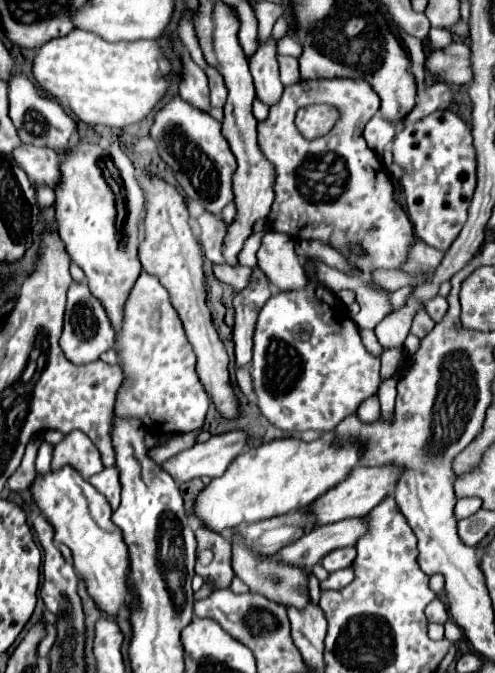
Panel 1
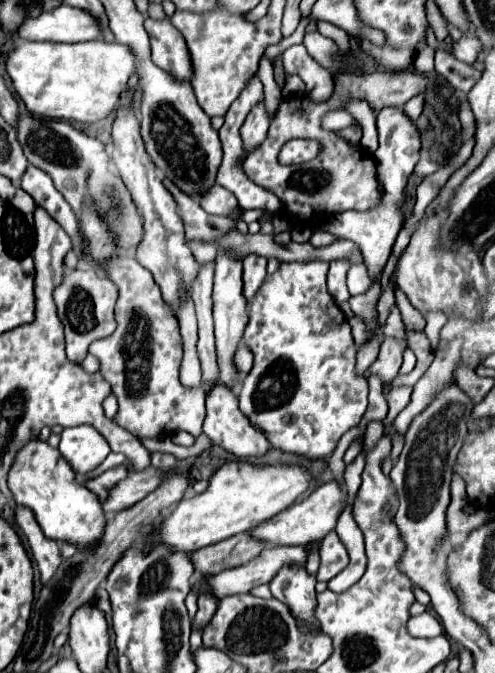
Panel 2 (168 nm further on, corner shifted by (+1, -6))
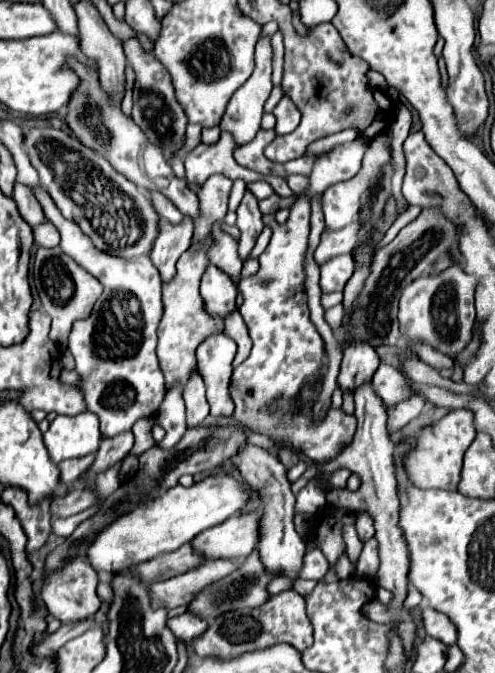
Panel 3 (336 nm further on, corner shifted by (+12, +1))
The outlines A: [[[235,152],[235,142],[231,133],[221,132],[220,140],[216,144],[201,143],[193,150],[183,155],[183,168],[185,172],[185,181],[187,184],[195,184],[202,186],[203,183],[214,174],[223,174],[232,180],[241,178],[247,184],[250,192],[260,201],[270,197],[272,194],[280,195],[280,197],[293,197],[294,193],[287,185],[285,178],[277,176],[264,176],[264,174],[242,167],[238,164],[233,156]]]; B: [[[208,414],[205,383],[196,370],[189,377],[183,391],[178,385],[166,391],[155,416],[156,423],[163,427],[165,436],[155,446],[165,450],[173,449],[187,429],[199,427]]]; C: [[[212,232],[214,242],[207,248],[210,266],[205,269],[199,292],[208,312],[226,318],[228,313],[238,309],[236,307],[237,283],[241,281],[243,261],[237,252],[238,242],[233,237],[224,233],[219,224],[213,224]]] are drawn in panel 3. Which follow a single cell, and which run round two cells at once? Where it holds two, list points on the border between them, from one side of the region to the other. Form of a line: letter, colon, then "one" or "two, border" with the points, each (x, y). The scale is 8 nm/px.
A: two, border (246, 183), (264, 180), (274, 193)
B: two, border (182, 391), (184, 420), (189, 428)
C: two, border (210, 264), (214, 264), (223, 270), (236, 284)

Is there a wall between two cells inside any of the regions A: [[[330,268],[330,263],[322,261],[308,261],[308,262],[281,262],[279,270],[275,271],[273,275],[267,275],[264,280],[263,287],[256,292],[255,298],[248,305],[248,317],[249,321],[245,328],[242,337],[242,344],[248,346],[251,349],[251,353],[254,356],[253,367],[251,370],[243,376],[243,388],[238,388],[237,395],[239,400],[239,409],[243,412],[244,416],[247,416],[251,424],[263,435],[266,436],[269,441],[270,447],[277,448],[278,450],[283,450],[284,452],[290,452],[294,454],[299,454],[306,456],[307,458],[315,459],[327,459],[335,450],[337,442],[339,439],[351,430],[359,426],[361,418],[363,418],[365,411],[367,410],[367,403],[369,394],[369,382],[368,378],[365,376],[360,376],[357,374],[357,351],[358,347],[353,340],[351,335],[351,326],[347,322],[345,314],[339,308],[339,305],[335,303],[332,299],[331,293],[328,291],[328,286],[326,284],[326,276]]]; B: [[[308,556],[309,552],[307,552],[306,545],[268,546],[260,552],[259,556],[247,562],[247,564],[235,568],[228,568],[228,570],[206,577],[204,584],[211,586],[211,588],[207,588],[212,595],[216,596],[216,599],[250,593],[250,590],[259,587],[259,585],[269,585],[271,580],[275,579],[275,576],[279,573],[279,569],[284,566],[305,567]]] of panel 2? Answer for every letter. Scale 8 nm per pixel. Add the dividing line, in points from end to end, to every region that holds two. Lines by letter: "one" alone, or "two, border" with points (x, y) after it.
A: one
B: one

